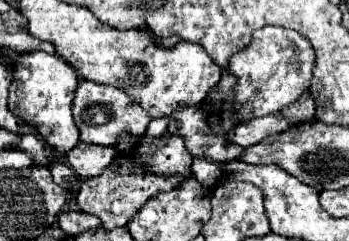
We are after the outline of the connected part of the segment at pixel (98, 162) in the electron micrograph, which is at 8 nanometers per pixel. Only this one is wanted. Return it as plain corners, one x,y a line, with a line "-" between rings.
78,142
72,150
68,150
66,158
70,168
74,168
78,176
90,178
102,174
116,154
118,150
114,146
96,146
88,142

